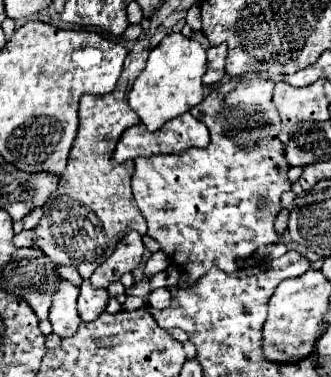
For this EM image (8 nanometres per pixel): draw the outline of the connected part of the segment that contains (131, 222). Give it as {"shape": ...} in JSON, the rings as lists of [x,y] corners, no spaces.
{"shape":[[[140,39],[128,53],[124,61],[124,71],[118,79],[118,85],[108,95],[84,95],[80,99],[80,125],[74,145],[70,149],[66,171],[60,177],[58,189],[50,195],[44,205],[44,215],[36,225],[36,245],[56,263],[56,265],[72,265],[78,273],[88,279],[96,265],[106,261],[120,241],[124,233],[138,231],[146,233],[146,219],[142,217],[132,191],[130,177],[134,163],[118,163],[112,159],[112,151],[120,139],[120,135],[140,123],[138,115],[128,105],[128,91],[148,59],[148,41]]]}

